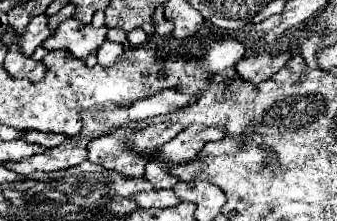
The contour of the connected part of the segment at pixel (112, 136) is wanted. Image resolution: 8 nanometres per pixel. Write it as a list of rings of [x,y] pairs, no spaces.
[[[149,123],[147,127],[143,129],[129,129],[129,127],[119,127],[115,131],[111,131],[109,135],[103,135],[103,137],[97,137],[89,143],[87,151],[89,151],[89,161],[93,163],[99,163],[103,165],[105,169],[111,169],[111,171],[119,171],[121,175],[127,175],[127,177],[143,177],[145,173],[145,165],[149,161],[149,157],[159,149],[163,147],[167,141],[171,141],[173,137],[177,137],[185,127],[179,125],[179,123]]]

